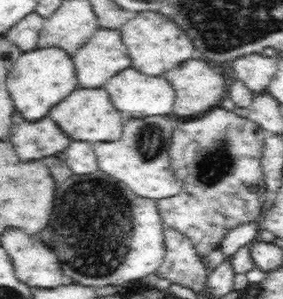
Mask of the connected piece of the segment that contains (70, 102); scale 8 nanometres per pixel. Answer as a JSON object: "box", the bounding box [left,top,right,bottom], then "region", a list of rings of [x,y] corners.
{"box":[49,88,126,143],"region":[[[77,88],[65,101],[53,108],[49,118],[70,140],[88,143],[113,143],[117,141],[122,136],[123,124],[126,121],[121,113],[115,110],[105,88]]]}

